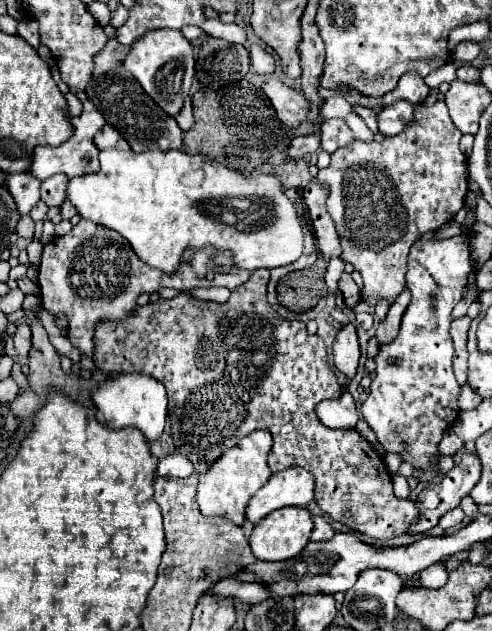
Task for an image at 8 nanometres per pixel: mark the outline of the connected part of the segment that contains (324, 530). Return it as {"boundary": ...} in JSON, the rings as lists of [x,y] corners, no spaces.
{"boundary":[[[313,518],[313,522],[315,522],[315,528],[313,528],[313,534],[311,534],[311,540],[325,542],[325,540],[333,538],[335,530],[331,528],[331,524],[325,518]]]}

